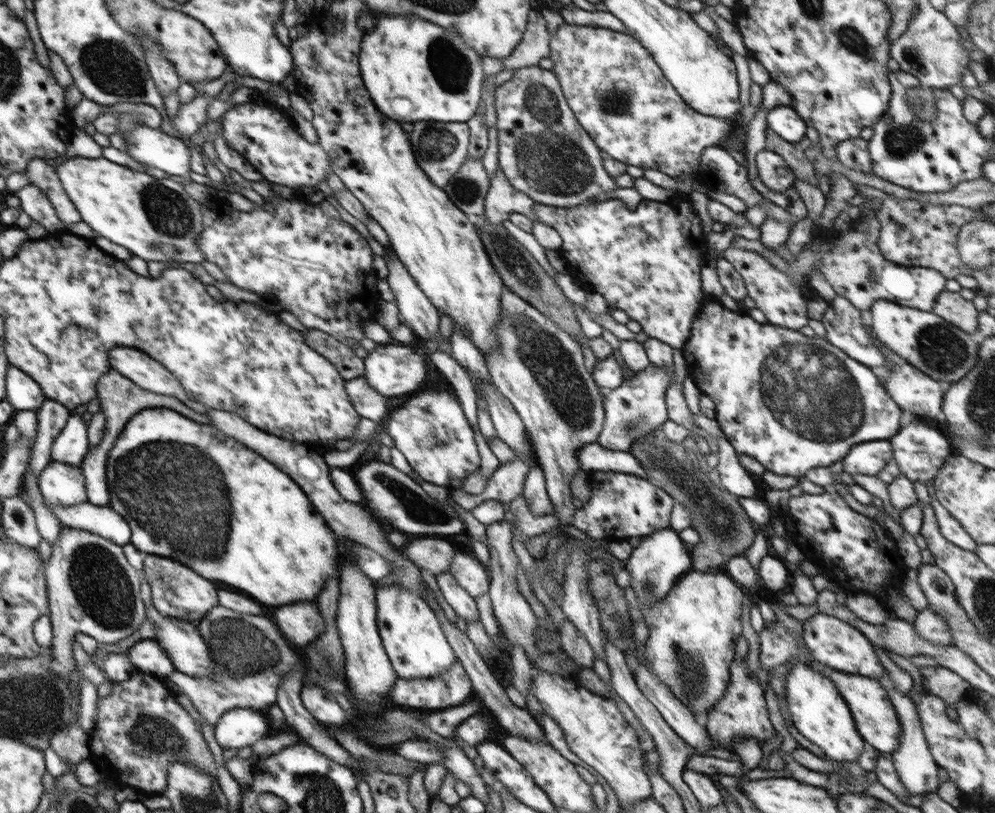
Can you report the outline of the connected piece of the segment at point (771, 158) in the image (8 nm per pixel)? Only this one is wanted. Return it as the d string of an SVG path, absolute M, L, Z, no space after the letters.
M763 149L759 151L755 160L760 180L771 191L784 193L793 186L797 179L786 161L773 150Z

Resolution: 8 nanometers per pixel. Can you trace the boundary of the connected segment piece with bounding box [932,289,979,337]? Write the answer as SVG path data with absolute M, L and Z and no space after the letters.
M944 289L936 297L932 311L940 318L951 322L953 326L964 330L966 334L978 337L979 312L972 301L964 299L960 293Z

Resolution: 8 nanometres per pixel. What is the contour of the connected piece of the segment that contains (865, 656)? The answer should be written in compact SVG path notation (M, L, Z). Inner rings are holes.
M818 612L808 618L803 624L803 640L818 662L836 672L854 674L854 676L858 674L858 676L876 680L885 674L885 669L874 651L873 644L857 628L835 616Z

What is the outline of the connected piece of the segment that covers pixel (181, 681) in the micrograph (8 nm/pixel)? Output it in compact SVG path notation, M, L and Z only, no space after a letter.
M218 605L194 625L210 648L214 674L206 678L192 678L176 671L162 680L178 686L192 701L202 719L213 727L224 713L234 708L265 712L277 702L278 688L284 676L288 676L294 666L304 666L302 658L292 650L292 644L281 635L272 618L240 614Z

